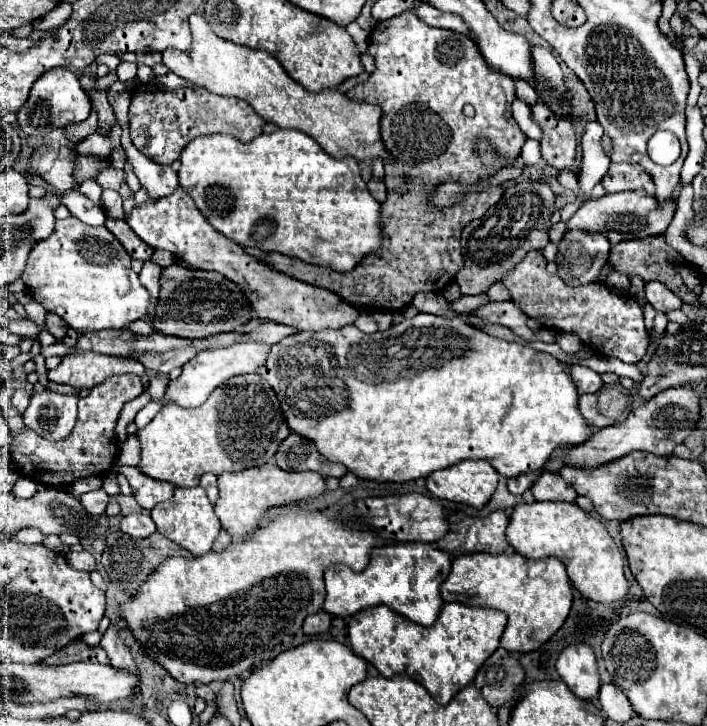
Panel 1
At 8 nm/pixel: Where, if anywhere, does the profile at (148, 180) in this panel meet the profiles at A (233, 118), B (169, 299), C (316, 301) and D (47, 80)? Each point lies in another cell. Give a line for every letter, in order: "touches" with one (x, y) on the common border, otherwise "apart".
A: touches (143, 153)
B: apart
C: touches (166, 194)
D: apart

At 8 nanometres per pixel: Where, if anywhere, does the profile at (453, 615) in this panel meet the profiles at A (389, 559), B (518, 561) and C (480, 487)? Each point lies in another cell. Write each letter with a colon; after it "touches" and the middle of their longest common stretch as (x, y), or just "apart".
A: touches (399, 614)
B: touches (485, 608)
C: apart

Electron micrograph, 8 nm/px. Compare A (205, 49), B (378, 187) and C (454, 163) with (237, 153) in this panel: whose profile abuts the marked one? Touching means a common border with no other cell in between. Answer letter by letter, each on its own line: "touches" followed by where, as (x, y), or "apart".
A: touches (320, 144)
B: touches (372, 194)
C: touches (329, 267)

